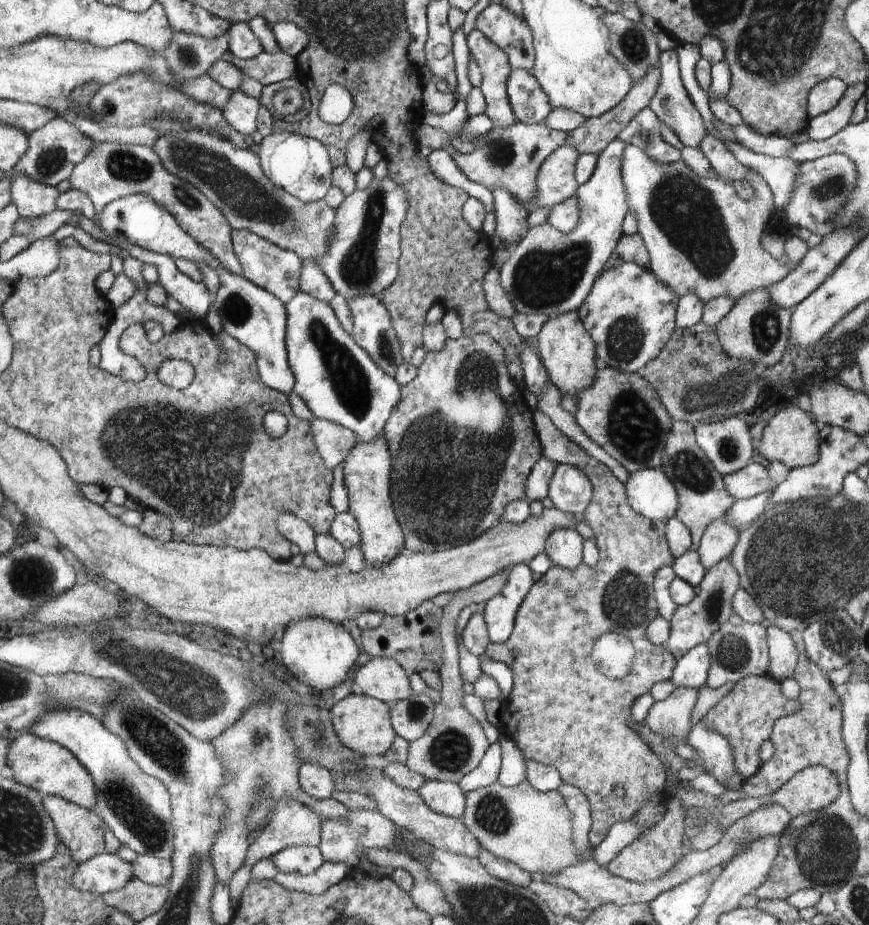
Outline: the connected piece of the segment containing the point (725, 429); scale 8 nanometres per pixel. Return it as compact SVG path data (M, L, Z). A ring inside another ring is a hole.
M737 415L717 423L694 425L698 446L723 477L753 462L750 428Z

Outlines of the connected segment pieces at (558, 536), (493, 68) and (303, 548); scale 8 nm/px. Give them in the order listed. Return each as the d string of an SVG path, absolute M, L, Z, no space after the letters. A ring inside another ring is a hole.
M570 529L555 530L545 542L545 554L554 566L573 569L583 563L583 538Z
M476 29L466 36L466 42L483 76L479 90L487 102L485 115L500 129L516 124L518 120L507 97L507 80L513 69L507 54Z
M282 513L277 520L280 534L283 534L292 544L296 544L299 553L306 556L315 552L315 532L312 527L300 517L290 513Z

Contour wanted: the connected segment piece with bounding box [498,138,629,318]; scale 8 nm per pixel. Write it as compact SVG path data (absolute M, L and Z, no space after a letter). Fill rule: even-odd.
M614 139L598 156L592 176L577 188L575 197L579 219L572 232L562 232L548 222L534 225L526 236L514 246L510 258L499 270L499 284L508 293L514 308L525 315L542 315L548 318L577 311L588 296L592 285L605 267L606 262L623 235L623 220L629 211L627 192L621 175L621 160L626 143Z

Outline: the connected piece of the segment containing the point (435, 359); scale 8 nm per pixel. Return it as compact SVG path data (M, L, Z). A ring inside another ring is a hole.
M478 333L474 336L462 334L457 339L446 339L445 347L439 353L426 351L424 362L418 367L416 377L407 385L401 386L401 399L392 410L383 428L383 436L392 457L391 497L398 524L405 538L405 551L412 553L435 553L448 550L478 538L484 531L491 529L504 514L509 502L526 499L525 480L542 456L539 441L533 423L533 410L524 402L523 392L515 385L507 369L504 349L489 334Z

